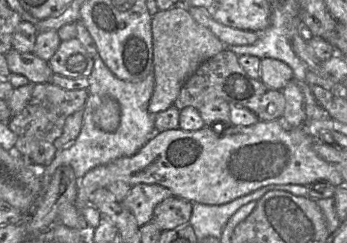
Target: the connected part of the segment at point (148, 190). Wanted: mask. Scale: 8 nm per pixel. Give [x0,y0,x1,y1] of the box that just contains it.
[122,183,173,226]

